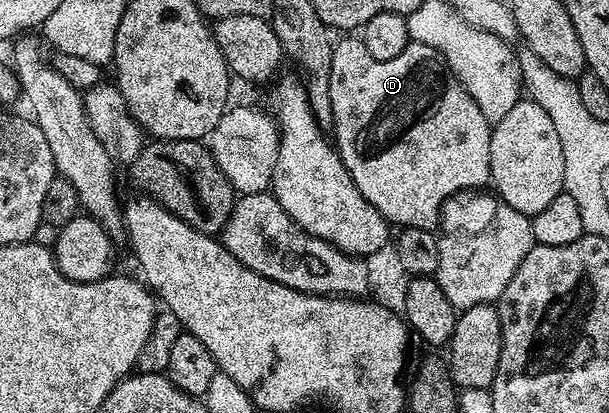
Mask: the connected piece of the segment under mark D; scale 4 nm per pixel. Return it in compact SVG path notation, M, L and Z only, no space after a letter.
M346 36L343 42L339 41L334 47L332 56L332 72L330 73L330 91L332 92L332 116L334 124L332 127L332 138L336 143L338 155L342 158L342 163L348 168L356 188L378 209L386 221L398 228L411 226L412 228L424 228L425 230L434 230L439 225L442 216L442 206L456 194L463 192L474 192L479 188L485 187L490 179L489 168L489 142L492 124L476 108L476 100L462 87L456 80L456 76L446 66L444 56L436 48L428 48L428 44L423 42L411 41L409 46L400 52L393 60L376 60L372 52L368 52L365 41L358 36Z

